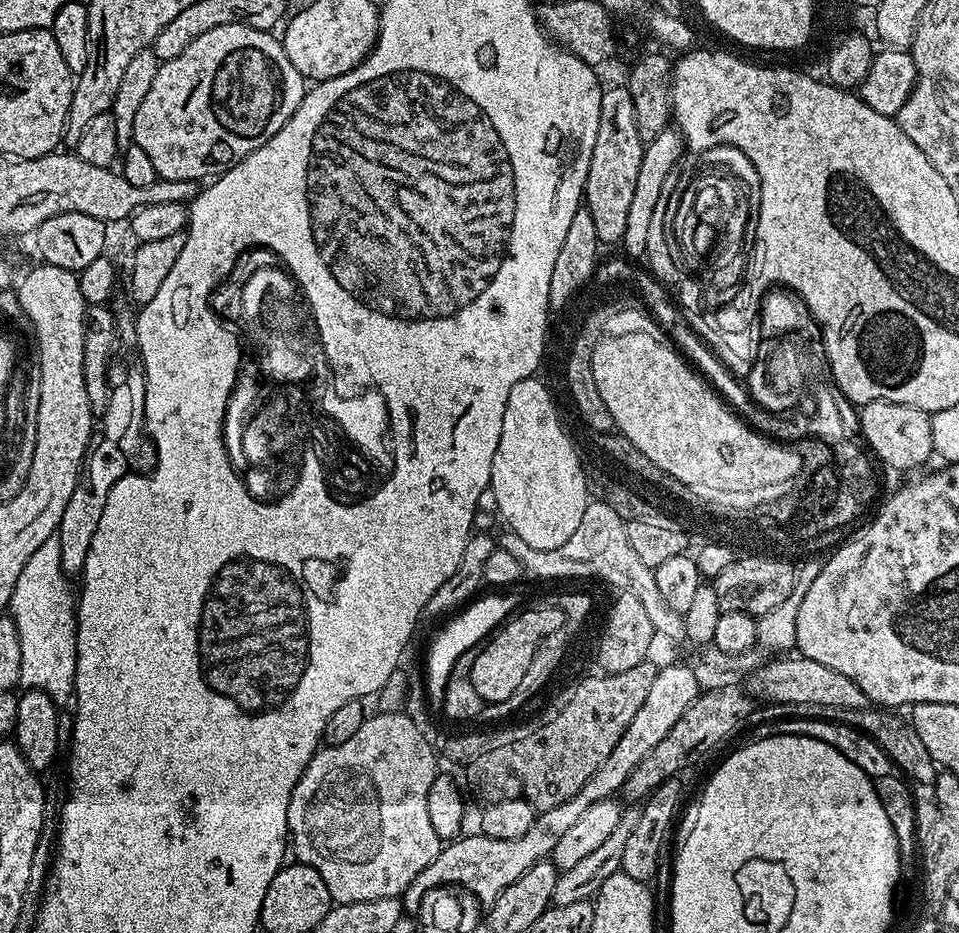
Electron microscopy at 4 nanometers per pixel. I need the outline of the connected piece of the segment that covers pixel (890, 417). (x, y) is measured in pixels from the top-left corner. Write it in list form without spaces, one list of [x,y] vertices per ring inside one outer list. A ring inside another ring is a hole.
[[[879,400],[859,409],[860,434],[863,443],[877,461],[892,468],[916,468],[933,459],[931,415],[914,406]]]

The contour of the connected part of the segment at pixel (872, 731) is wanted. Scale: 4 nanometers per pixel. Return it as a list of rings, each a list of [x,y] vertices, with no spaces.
[[[793,704],[790,708],[791,715],[806,720],[838,720],[842,724],[848,724],[851,728],[864,732],[871,740],[878,742],[882,750],[886,750],[888,757],[895,762],[897,769],[909,781],[917,785],[930,786],[936,780],[938,766],[930,758],[930,750],[926,750],[922,738],[912,728],[907,719],[904,720],[892,710],[885,710],[880,706],[867,708],[843,708],[842,706],[814,706],[813,704]]]

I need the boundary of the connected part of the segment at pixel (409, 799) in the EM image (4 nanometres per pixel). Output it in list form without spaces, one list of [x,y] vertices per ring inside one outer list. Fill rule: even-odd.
[[[377,711],[375,715],[369,715],[348,741],[329,744],[314,753],[288,803],[291,851],[296,851],[299,863],[314,866],[322,874],[322,882],[326,882],[336,904],[403,897],[410,882],[438,858],[442,847],[430,822],[430,810],[426,810],[430,786],[438,775],[434,745],[422,738],[403,711]]]

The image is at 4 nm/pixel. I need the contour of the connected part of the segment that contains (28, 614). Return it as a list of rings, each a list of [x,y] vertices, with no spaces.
[[[52,537],[42,544],[26,562],[22,574],[18,574],[18,582],[14,586],[14,594],[10,605],[10,615],[16,624],[18,646],[22,646],[22,674],[19,687],[33,692],[44,692],[57,706],[73,699],[76,690],[76,606],[74,588],[68,585],[69,577],[61,566],[61,546],[57,537]]]

